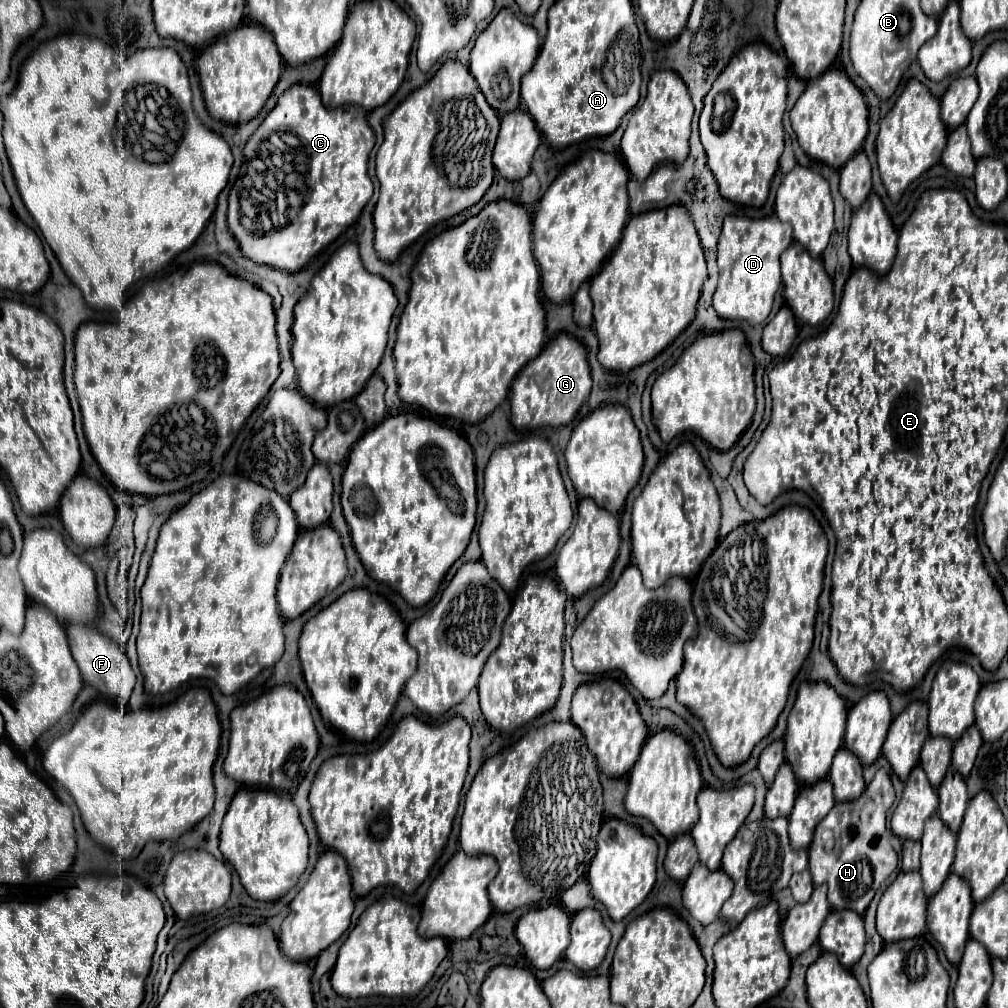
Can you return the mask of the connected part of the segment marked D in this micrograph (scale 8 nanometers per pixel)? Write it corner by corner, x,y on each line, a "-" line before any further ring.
727,215
719,237
719,281
715,287
713,307
721,319
741,319
751,325
763,323
773,307
777,289
781,287
779,255
793,243
793,229
777,217
747,219

